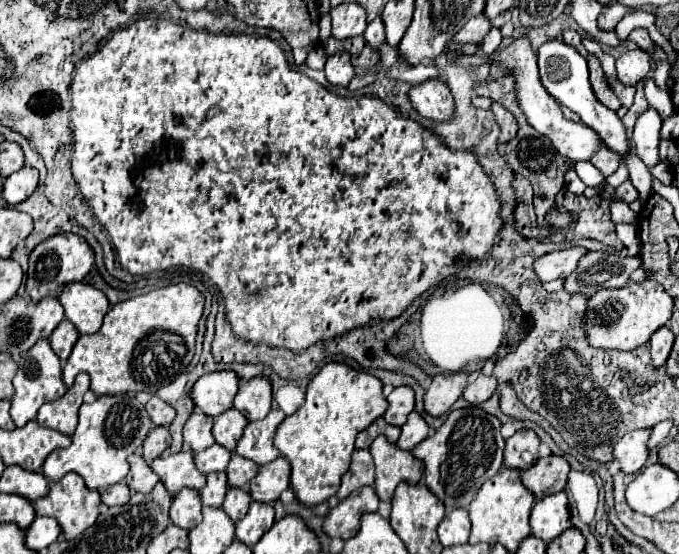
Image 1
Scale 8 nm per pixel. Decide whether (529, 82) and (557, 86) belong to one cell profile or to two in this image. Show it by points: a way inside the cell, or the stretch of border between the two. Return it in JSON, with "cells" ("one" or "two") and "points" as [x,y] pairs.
{"cells":"two","points":[[536,53],[538,57],[538,68],[541,83],[543,84],[543,87],[545,87],[545,89],[556,99],[556,102],[558,102],[558,104]]}

